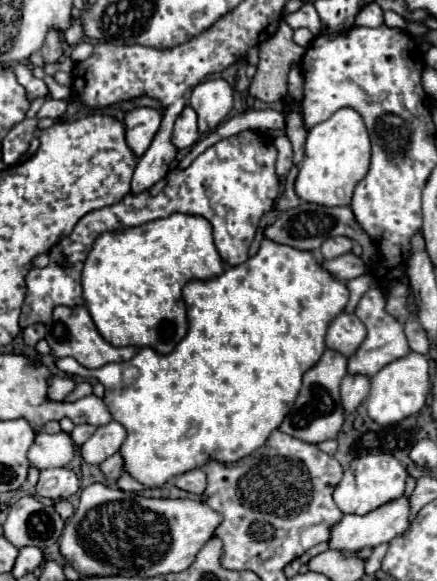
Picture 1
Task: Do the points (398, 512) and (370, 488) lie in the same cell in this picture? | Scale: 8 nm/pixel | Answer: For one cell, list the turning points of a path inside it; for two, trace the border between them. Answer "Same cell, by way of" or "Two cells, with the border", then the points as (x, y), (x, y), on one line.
Two cells, with the border (345, 515), (365, 516), (376, 510), (376, 508), (381, 508), (384, 504), (393, 503), (394, 500), (399, 500), (403, 497)

